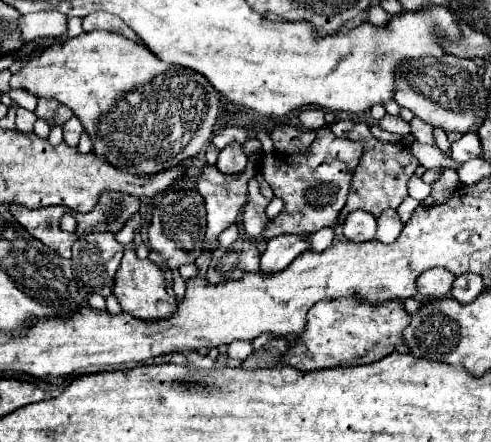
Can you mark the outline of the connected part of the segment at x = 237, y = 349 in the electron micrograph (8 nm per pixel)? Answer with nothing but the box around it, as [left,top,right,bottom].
[227,340,253,360]

